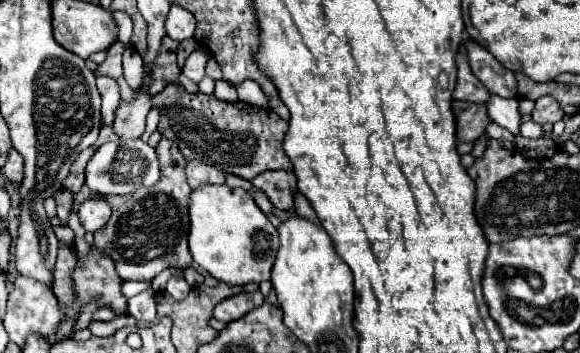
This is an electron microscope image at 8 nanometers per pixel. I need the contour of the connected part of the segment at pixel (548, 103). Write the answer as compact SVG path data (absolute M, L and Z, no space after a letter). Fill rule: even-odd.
M540 97L534 105L534 111L532 111L532 121L538 125L556 123L562 117L564 117L564 111L560 109L556 99L552 99L552 97Z

